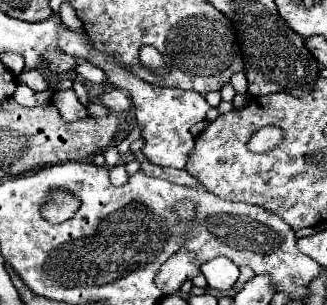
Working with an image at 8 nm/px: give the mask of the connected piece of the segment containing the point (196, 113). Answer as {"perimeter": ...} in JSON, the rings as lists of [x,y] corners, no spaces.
{"perimeter":[[[61,30],[61,50],[73,56],[81,56],[87,58],[89,62],[93,62],[95,66],[99,66],[101,70],[105,70],[109,84],[123,88],[131,94],[133,106],[135,106],[135,116],[137,122],[143,126],[143,138],[145,138],[145,146],[143,146],[143,154],[149,158],[151,164],[157,166],[169,166],[169,168],[185,168],[187,164],[187,156],[189,150],[193,150],[195,146],[195,138],[191,136],[189,128],[201,120],[205,120],[205,114],[209,112],[209,104],[207,100],[193,92],[193,90],[179,90],[179,88],[163,88],[163,86],[153,86],[145,80],[135,78],[133,74],[129,74],[125,68],[117,66],[113,62],[111,56],[95,50],[93,42],[87,42],[87,38],[77,32],[71,30]]]}

